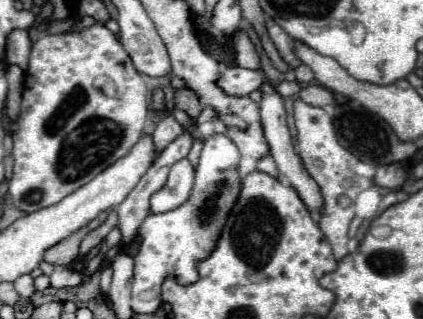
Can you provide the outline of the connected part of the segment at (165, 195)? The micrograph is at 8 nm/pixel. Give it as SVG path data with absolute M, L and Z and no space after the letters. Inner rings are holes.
M181 159L179 163L175 163L171 167L165 187L151 197L151 211L165 213L183 205L189 199L189 193L193 187L193 175L195 175L195 169L189 163L189 159Z

